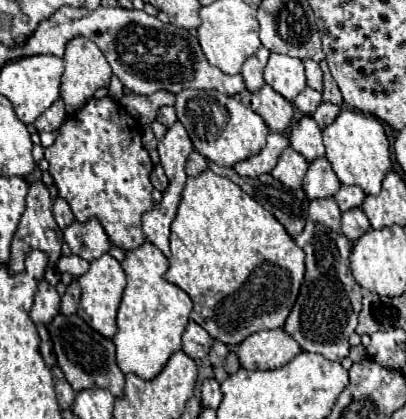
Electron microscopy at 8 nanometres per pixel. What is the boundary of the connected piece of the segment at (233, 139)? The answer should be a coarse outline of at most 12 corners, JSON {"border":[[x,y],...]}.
{"border":[[184,89],[178,121],[194,149],[232,167],[256,155],[264,119],[238,97]]}

